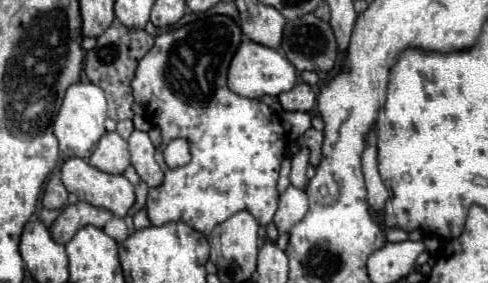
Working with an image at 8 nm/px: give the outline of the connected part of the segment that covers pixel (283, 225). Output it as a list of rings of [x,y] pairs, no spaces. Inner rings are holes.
[[[289,186],[285,190],[285,194],[281,194],[279,208],[277,208],[275,216],[273,216],[273,224],[279,230],[279,238],[277,238],[279,248],[283,248],[283,250],[287,248],[291,226],[295,226],[307,214],[307,210],[309,210],[309,202],[307,202],[305,190]]]

